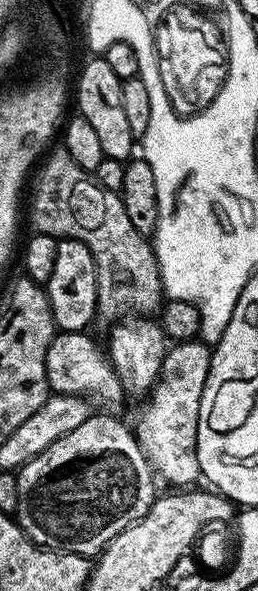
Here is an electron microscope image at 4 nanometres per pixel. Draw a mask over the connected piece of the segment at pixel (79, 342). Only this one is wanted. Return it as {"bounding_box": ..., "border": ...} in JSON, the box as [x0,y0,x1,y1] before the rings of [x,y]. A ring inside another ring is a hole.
{"bounding_box":[46,331,126,401],"border":[[[70,331],[69,333],[57,332],[56,338],[50,343],[50,351],[46,351],[46,379],[48,388],[53,394],[65,393],[71,397],[83,397],[96,401],[120,401],[125,400],[126,394],[116,369],[111,360],[106,356],[105,350],[91,337],[91,332]]]}

